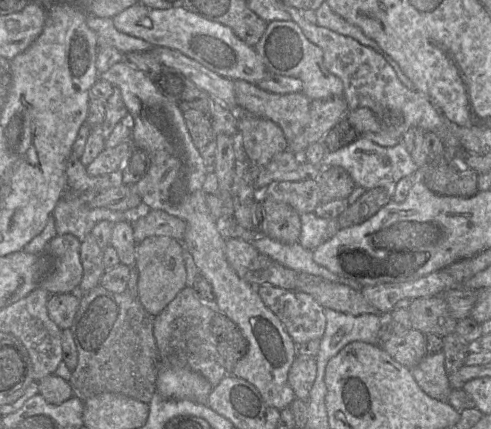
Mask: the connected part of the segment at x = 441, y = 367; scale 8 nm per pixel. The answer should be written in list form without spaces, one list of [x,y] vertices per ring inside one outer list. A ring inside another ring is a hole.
[[[443,352],[425,356],[411,371],[425,393],[437,400],[448,401],[452,387],[445,368]]]

